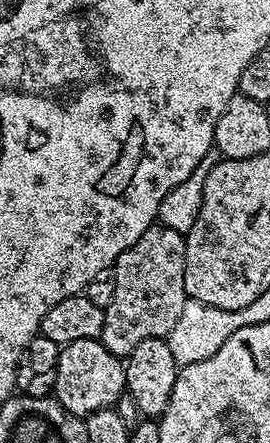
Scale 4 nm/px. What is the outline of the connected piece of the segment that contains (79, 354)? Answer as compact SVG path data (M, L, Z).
M80 338L80 342L61 345L56 362L56 382L53 395L74 416L88 417L96 411L114 408L122 392L126 391L126 365L112 350L103 346L101 339Z

